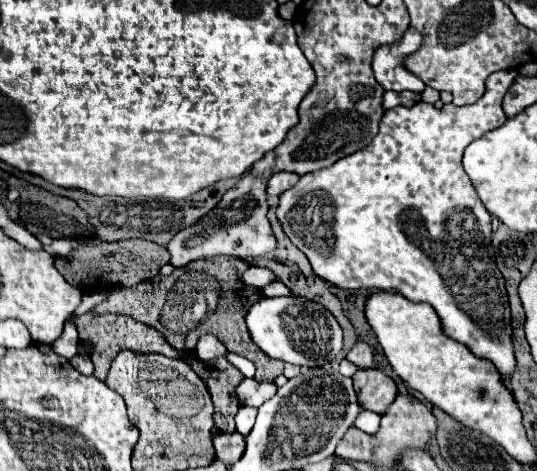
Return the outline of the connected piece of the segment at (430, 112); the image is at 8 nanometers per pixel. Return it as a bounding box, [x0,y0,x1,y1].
[276,71,518,379]

